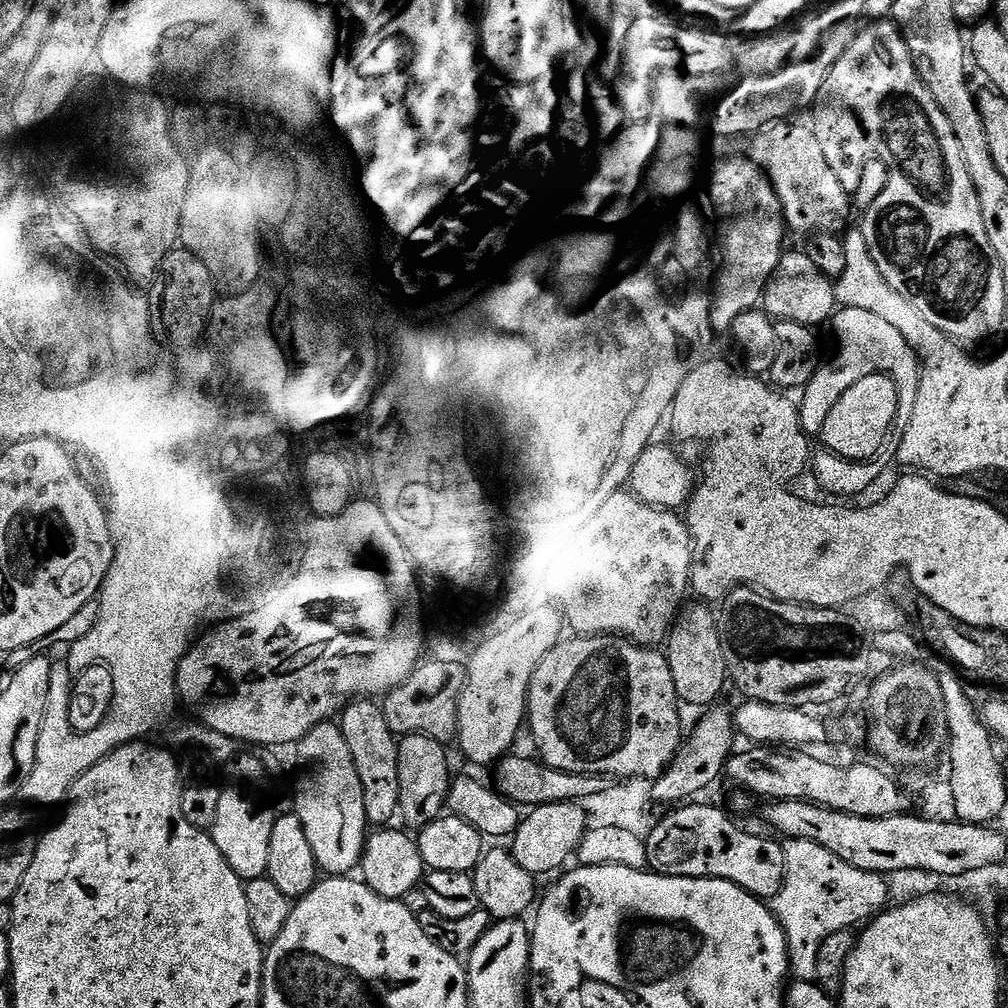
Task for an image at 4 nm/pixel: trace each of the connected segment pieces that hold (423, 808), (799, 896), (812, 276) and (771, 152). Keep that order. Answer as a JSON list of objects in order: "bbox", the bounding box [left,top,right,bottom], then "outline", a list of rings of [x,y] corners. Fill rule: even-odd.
[{"bbox":[398,735,452,830],"outline":[[[410,735],[410,736],[403,737],[398,747],[399,747],[398,780],[399,780],[399,798],[400,798],[400,806],[398,810],[400,813],[400,818],[401,818],[401,821],[404,820],[406,824],[404,826],[407,829],[419,830],[421,828],[426,827],[426,825],[430,825],[434,821],[438,820],[440,816],[443,815],[443,812],[445,811],[445,808],[447,807],[448,795],[451,792],[451,781],[452,781],[452,774],[450,774],[450,762],[448,760],[448,754],[446,752],[448,750],[445,745],[440,744],[432,736],[426,736],[426,735]]]},{"bbox":[772,839,889,983],"outline":[[[785,839],[783,846],[786,854],[786,878],[782,890],[772,902],[772,909],[787,936],[789,967],[793,977],[796,980],[815,983],[819,979],[817,976],[818,970],[820,971],[822,946],[838,933],[852,929],[858,922],[865,923],[873,919],[889,907],[888,884],[884,881],[887,879],[878,872],[863,872],[832,852],[826,851],[821,844],[812,844],[808,839]],[[820,855],[824,855],[820,860],[824,868],[816,872],[816,859]]]},{"bbox":[762,250,838,325],"outline":[[[788,250],[781,255],[776,274],[766,286],[762,296],[762,308],[767,315],[780,322],[827,325],[838,311],[836,284],[833,277],[826,275],[807,251]]]},{"bbox":[747,122,852,234],"outline":[[[782,122],[748,139],[747,159],[761,168],[779,198],[785,225],[800,234],[836,234],[843,231],[852,212],[852,200],[832,161],[825,141],[808,127]]]}]

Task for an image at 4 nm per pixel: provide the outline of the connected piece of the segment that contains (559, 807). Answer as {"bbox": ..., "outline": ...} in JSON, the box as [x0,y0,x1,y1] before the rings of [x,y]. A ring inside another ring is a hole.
{"bbox":[510,802,588,878],"outline":[[[576,802],[537,804],[529,812],[532,813],[529,816],[527,813],[521,819],[520,827],[511,837],[510,851],[518,866],[522,866],[522,870],[531,872],[537,878],[543,878],[555,868],[563,869],[563,864],[575,857],[576,849],[584,841],[584,833],[588,831],[587,815]]]}

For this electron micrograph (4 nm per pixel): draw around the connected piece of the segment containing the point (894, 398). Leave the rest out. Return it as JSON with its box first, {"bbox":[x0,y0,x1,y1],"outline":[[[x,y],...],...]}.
{"bbox":[822,372,904,462],"outline":[[[886,372],[864,377],[861,381],[855,382],[854,386],[838,400],[834,410],[831,410],[822,429],[822,437],[824,436],[825,446],[830,451],[837,452],[844,462],[876,462],[876,459],[891,446],[892,439],[894,444],[898,429],[901,427],[900,415],[904,412],[904,400],[900,397],[900,388],[896,385],[895,379],[897,380],[895,375]]]}

